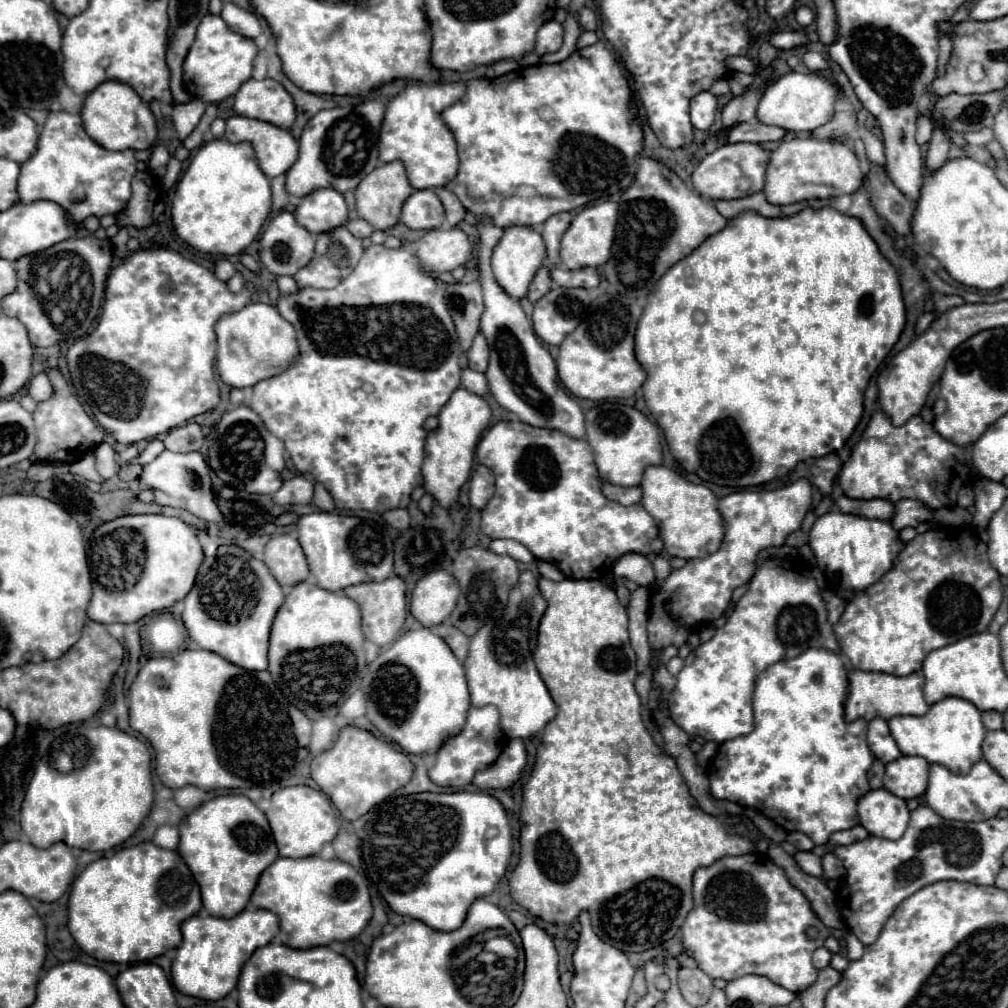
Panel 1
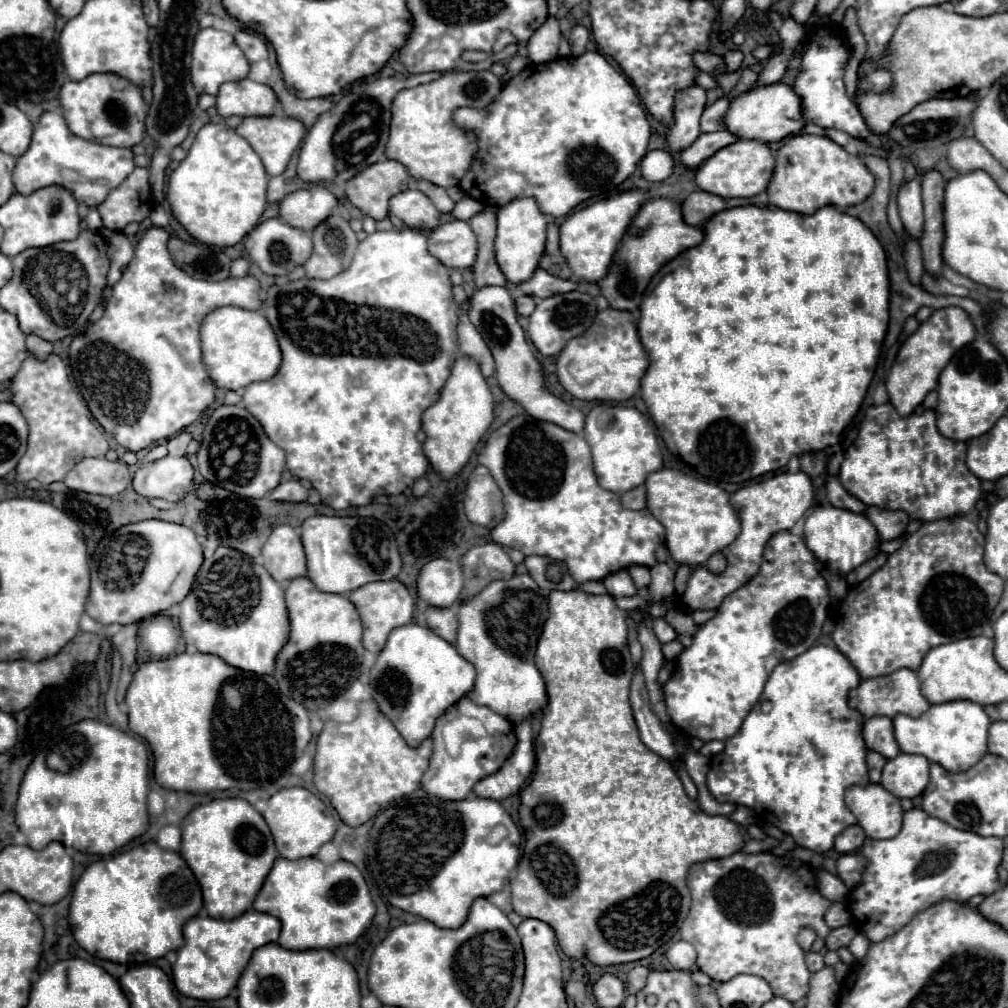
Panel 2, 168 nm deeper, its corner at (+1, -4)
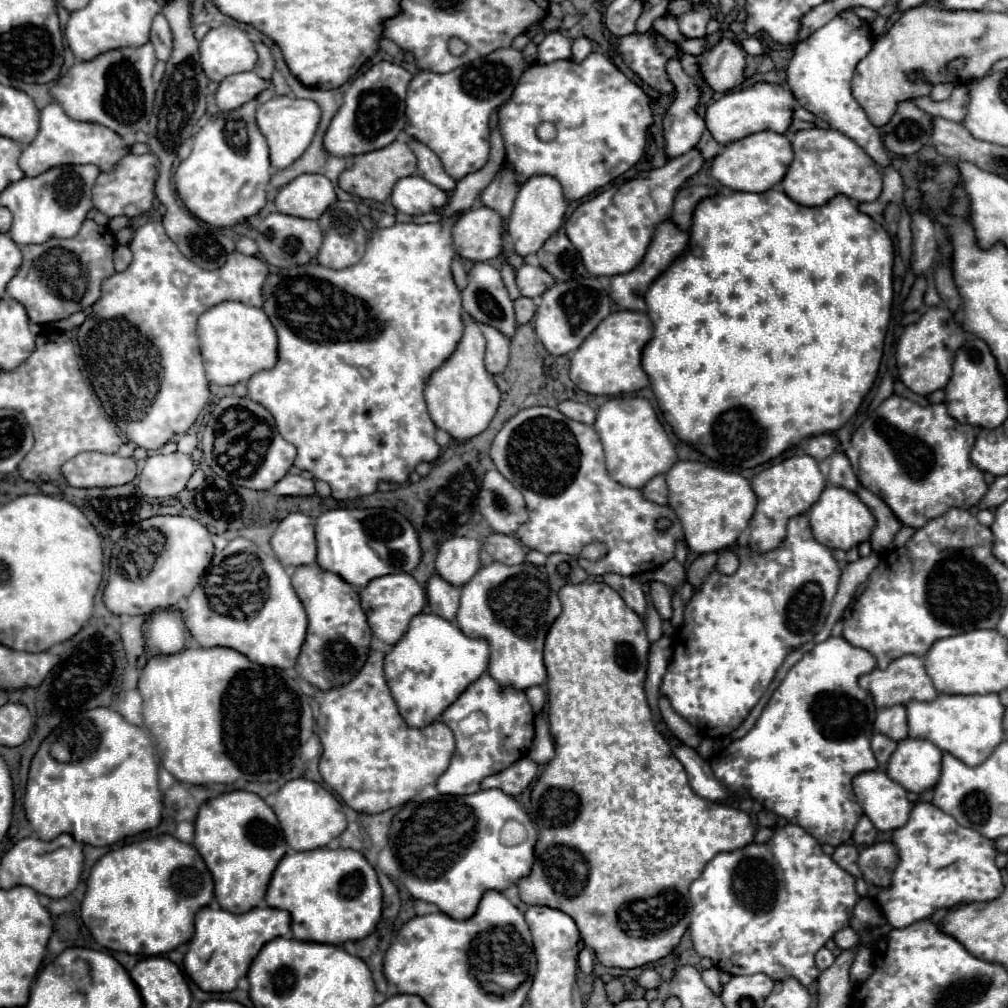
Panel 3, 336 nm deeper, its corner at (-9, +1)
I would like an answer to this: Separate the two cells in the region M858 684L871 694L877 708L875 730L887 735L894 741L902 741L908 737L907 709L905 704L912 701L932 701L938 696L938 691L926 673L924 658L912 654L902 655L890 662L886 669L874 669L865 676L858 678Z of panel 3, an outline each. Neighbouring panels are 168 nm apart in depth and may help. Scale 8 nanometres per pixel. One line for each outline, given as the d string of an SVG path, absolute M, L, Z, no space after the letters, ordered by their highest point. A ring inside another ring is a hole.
M912 654L902 655L890 662L886 669L874 669L865 676L858 678L858 684L871 694L876 708L885 708L892 705L905 705L912 700L932 701L938 696L938 691L926 673L924 658Z
M892 705L877 708L875 730L887 735L894 741L902 741L908 737L907 709L905 705Z

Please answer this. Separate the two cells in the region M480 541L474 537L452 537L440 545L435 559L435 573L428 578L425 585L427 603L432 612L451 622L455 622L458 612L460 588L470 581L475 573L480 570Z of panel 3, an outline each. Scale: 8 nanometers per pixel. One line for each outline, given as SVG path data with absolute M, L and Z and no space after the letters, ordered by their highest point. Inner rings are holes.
M452 537L440 545L435 572L461 588L480 570L480 541L474 537Z
M434 573L425 585L427 603L432 612L451 622L455 622L458 612L460 588L444 580L441 575Z

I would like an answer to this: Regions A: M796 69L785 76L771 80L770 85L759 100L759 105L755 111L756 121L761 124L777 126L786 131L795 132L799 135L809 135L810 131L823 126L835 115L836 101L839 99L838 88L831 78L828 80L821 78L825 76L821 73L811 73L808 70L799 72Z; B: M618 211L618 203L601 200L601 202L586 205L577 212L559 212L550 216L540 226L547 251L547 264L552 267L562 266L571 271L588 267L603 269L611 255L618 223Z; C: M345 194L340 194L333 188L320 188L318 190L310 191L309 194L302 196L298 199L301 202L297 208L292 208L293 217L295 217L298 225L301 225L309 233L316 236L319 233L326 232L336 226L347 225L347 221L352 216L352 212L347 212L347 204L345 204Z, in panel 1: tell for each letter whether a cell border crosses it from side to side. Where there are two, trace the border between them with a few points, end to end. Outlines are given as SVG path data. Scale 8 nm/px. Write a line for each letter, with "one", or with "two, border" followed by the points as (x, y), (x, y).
A: one
B: two, border (574, 212), (559, 243), (561, 265)
C: one

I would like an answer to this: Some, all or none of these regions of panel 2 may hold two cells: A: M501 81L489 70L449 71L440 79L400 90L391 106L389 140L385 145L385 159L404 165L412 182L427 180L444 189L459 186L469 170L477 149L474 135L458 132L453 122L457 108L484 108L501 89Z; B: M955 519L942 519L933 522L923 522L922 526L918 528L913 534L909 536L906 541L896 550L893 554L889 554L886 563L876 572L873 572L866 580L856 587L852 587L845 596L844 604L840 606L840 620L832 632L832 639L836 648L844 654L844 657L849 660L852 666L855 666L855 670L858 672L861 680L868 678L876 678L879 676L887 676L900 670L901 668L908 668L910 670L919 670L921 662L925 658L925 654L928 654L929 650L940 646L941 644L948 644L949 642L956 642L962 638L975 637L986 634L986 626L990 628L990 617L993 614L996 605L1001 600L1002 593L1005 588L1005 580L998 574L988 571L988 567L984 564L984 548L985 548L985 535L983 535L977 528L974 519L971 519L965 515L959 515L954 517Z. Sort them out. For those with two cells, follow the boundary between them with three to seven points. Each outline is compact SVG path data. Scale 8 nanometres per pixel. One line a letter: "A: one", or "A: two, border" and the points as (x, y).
A: one
B: one

